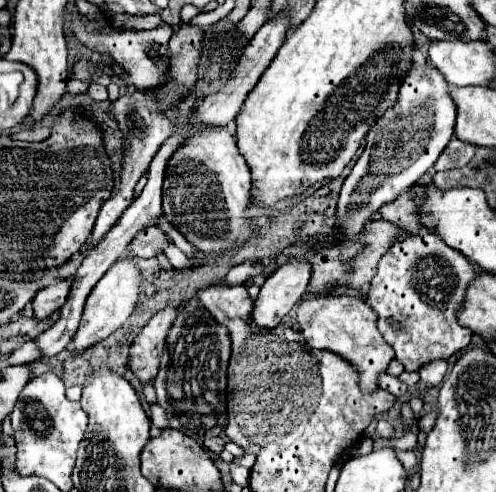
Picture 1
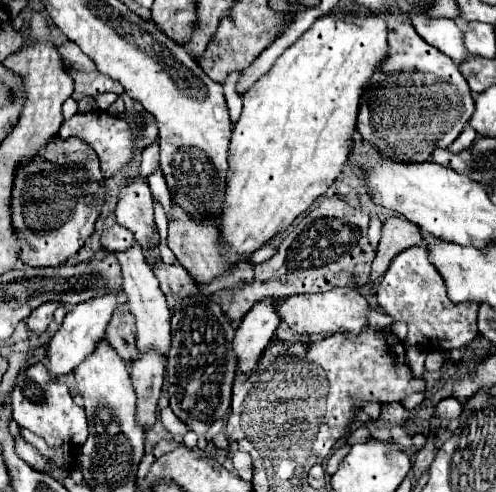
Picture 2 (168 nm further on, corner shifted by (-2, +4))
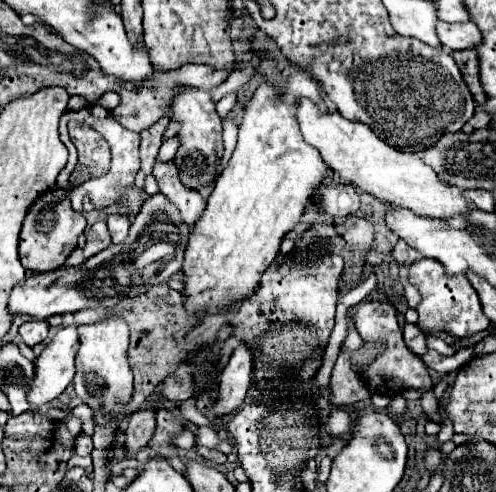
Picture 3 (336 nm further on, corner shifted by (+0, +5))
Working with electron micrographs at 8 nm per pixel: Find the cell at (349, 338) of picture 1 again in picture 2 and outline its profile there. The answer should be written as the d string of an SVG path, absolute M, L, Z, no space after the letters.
M337 287L321 295L293 295L277 303L281 325L277 337L290 343L302 341L307 335L333 335L335 333L361 333L367 325L367 313L371 305L359 291Z

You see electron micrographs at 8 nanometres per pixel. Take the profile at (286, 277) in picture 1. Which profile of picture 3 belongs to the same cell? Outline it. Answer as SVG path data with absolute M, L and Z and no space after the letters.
M239 344L229 364L221 372L219 396L213 404L213 418L233 416L233 412L237 412L245 404L247 390L251 384L251 372L253 372L251 352L247 346Z

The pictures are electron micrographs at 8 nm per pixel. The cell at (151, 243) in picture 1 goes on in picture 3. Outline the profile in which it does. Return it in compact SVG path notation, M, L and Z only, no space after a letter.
M97 222L97 224L93 224L91 228L87 228L87 230L85 230L85 240L87 240L87 244L85 244L85 248L83 248L85 260L91 258L91 256L95 256L97 252L109 248L111 236L109 236L107 224L105 224L105 222Z

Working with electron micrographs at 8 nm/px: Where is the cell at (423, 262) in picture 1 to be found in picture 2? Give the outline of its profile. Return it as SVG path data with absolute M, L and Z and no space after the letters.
M413 245L393 257L377 289L379 307L393 319L405 321L409 335L405 349L419 347L427 351L451 351L465 347L477 335L477 305L455 305L447 297L447 285L441 273L429 261L427 245Z

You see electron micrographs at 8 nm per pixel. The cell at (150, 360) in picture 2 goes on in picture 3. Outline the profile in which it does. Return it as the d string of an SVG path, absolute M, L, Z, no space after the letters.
M139 410L131 414L127 430L125 430L125 450L127 454L137 454L139 448L147 446L155 432L155 412L153 410Z

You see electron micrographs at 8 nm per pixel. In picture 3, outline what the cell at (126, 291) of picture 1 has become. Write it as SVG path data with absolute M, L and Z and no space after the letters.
M77 326L61 328L35 360L35 380L31 382L31 404L43 406L65 392L75 374L75 354L79 350Z

